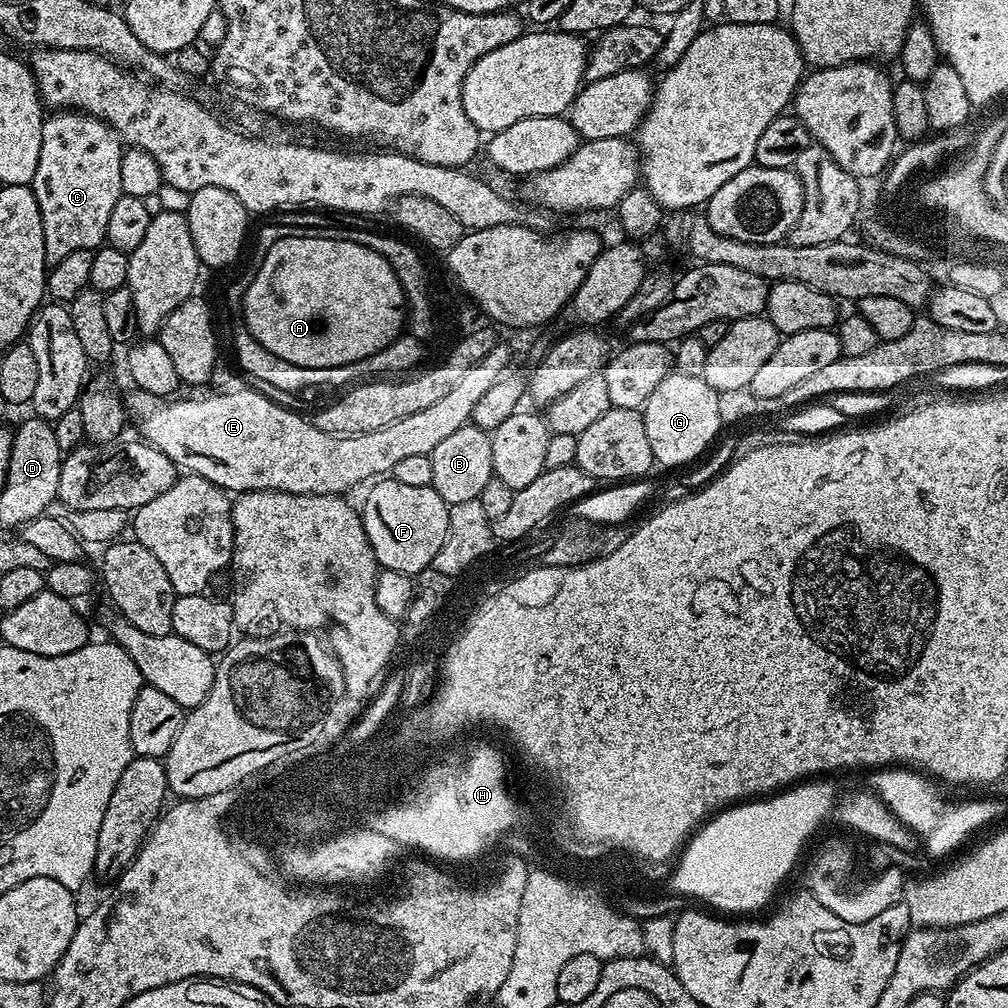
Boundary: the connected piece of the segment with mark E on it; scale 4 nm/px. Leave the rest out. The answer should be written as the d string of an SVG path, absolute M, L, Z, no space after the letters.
M498 342L478 366L470 366L470 370L456 383L450 394L434 402L434 406L426 406L426 410L418 410L418 414L410 414L398 422L390 422L382 430L374 430L357 436L335 436L326 434L326 430L318 430L311 419L299 416L280 404L275 404L268 396L255 392L252 388L240 388L237 392L220 392L217 396L200 396L197 400L176 400L146 394L132 390L129 396L123 397L127 415L136 423L136 428L147 443L153 444L166 458L176 463L177 469L185 473L201 476L214 486L224 489L229 494L242 492L289 492L290 494L327 494L339 496L348 494L351 488L359 486L363 480L384 478L391 473L402 458L414 454L431 456L434 446L441 444L449 434L454 434L472 419L474 406L478 406L482 394L490 390L509 371L508 348L504 342Z

